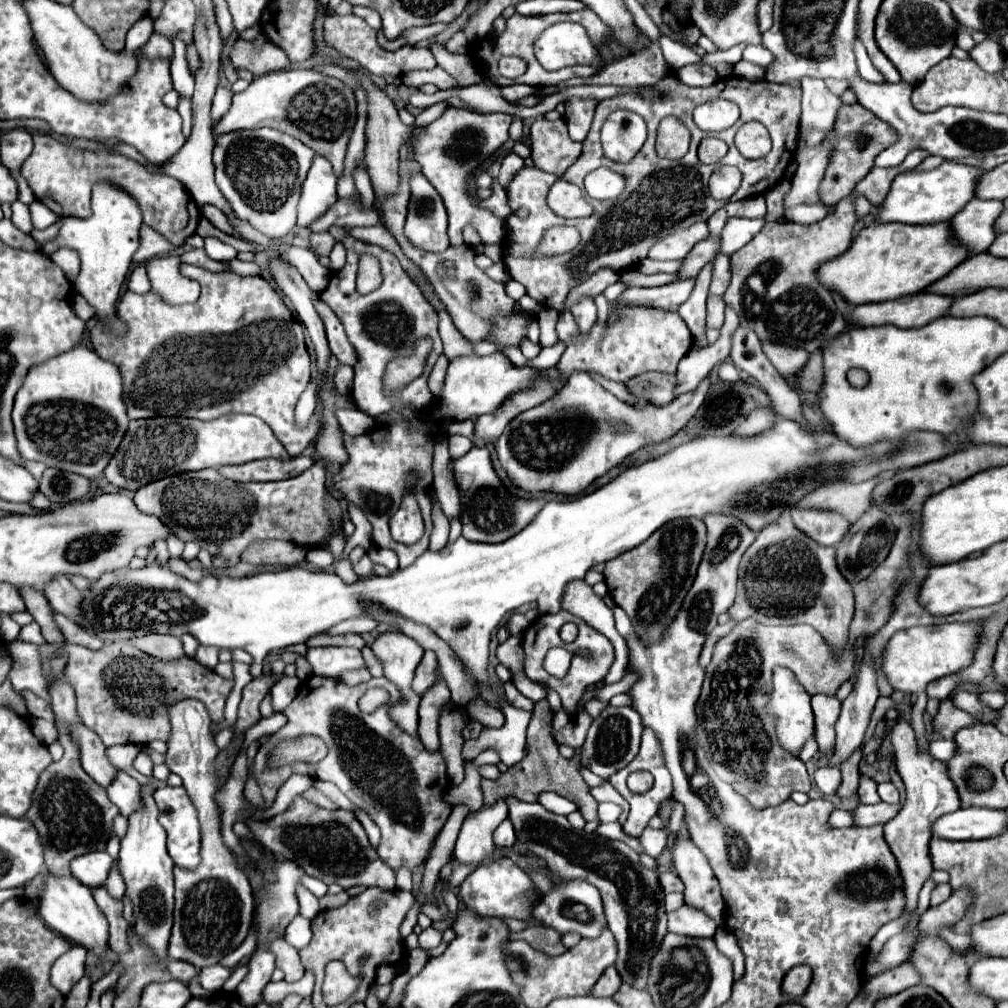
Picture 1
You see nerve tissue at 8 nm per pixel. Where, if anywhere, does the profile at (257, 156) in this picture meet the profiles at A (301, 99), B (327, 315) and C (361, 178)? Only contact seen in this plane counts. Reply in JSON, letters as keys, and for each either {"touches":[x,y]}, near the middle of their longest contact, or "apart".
{"A":{"touches":[276,130]},"B":"apart","C":"apart"}

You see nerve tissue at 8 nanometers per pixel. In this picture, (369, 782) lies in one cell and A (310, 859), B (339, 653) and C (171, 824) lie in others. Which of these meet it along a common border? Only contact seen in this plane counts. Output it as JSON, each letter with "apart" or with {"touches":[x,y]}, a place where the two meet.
{"A":{"touches":[384,861]},"B":{"touches":[327,676]},"C":"apart"}

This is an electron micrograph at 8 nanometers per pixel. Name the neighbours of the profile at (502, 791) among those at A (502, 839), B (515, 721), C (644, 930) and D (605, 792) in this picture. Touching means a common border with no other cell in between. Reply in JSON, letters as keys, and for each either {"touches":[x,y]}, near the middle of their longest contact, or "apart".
{"A":"apart","B":{"touches":[525,742]},"C":{"touches":[521,799]},"D":{"touches":[592,795]}}

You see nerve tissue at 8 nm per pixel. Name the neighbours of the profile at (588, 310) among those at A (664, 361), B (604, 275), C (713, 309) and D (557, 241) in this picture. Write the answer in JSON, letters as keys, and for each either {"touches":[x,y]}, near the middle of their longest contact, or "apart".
{"A":{"touches":[578,325]},"B":{"touches":[579,298]},"C":"apart","D":"apart"}

